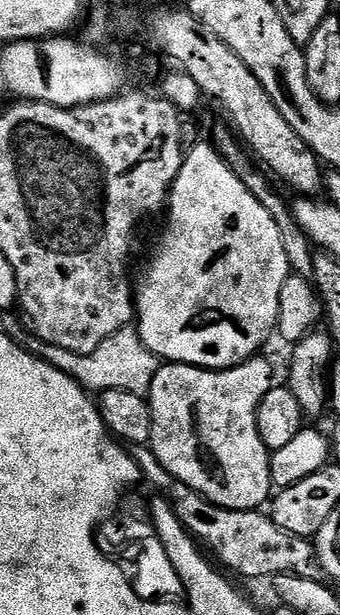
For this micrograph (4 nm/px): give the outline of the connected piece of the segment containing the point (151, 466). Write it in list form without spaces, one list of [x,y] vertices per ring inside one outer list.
[[[150,446],[131,447],[130,452],[133,461],[141,469],[146,486],[151,486],[148,488],[154,494],[162,495],[166,503],[171,504],[177,521],[181,521],[184,529],[216,560],[219,558],[218,562],[228,572],[236,571],[247,579],[270,580],[276,575],[296,575],[309,577],[309,581],[324,581],[323,566],[319,564],[315,544],[311,539],[289,533],[289,529],[281,529],[266,510],[230,511],[209,502],[201,493],[189,489],[185,481],[177,481],[177,477],[173,477],[173,473],[169,473],[169,469],[157,461]]]

